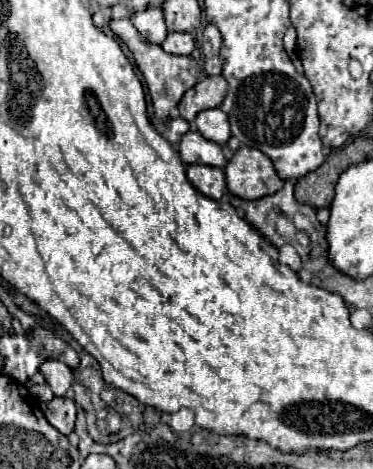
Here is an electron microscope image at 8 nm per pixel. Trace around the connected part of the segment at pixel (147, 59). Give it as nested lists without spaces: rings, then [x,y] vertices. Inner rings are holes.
[[[121,18],[121,20],[111,20],[109,28],[127,44],[127,48],[131,50],[137,68],[141,70],[145,82],[147,82],[147,90],[151,94],[151,102],[155,108],[155,116],[157,118],[167,118],[169,112],[173,108],[177,108],[179,100],[183,98],[183,94],[197,82],[197,64],[191,56],[175,56],[175,54],[167,54],[161,46],[147,42],[133,26],[133,22],[129,18]]]

